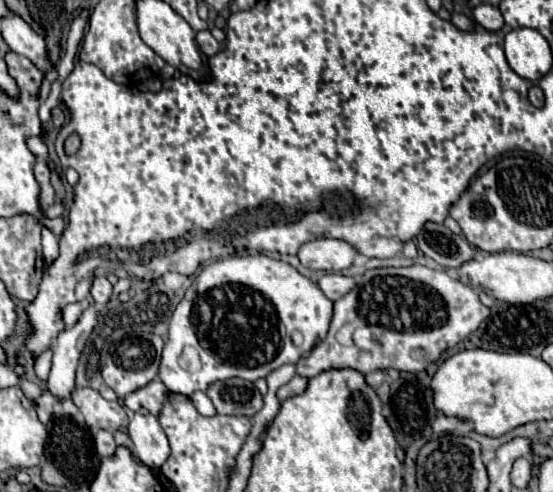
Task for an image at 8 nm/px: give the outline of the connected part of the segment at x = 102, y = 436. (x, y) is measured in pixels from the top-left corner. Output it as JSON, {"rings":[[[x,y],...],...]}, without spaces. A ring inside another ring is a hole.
{"rings":[[[98,431],[96,435],[96,451],[100,457],[110,457],[116,451],[116,443],[110,431]]]}

